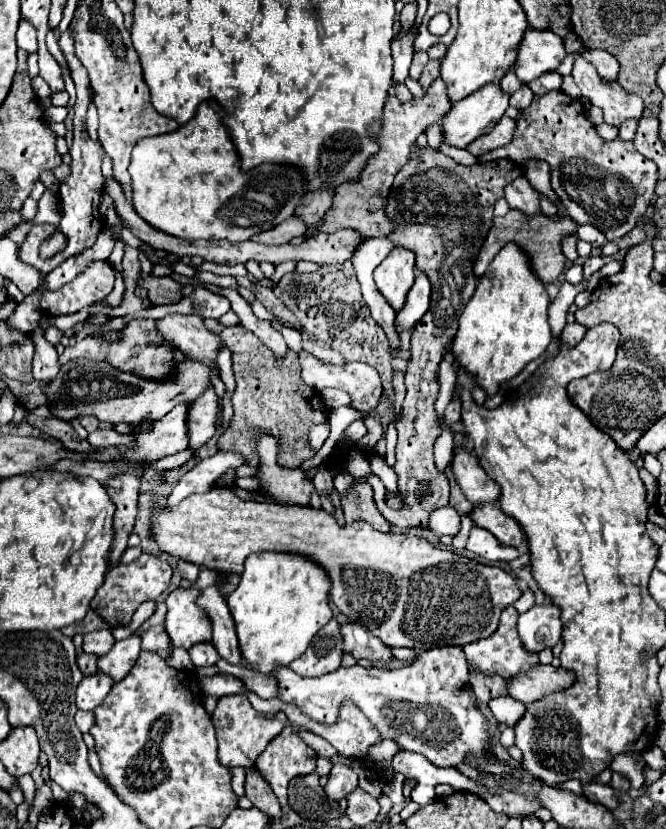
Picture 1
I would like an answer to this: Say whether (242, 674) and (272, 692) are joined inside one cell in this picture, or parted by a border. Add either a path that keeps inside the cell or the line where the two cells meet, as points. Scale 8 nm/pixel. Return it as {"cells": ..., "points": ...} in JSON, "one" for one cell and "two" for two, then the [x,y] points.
{"cells":"one","points":[[257,687]]}

